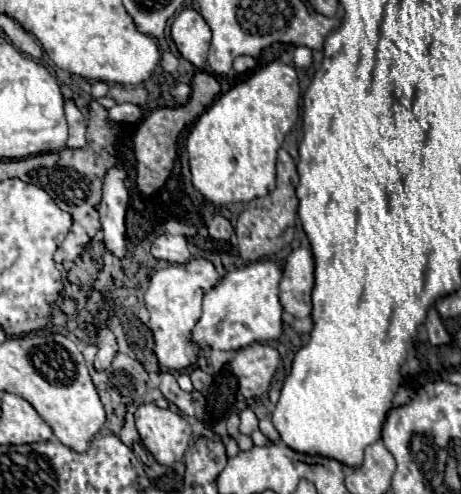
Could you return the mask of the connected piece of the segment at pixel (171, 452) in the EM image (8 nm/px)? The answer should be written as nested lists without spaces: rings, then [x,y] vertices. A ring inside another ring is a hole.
[[[142,404],[134,416],[144,446],[160,464],[168,466],[182,460],[192,438],[186,418],[174,410],[162,410],[156,404]]]

